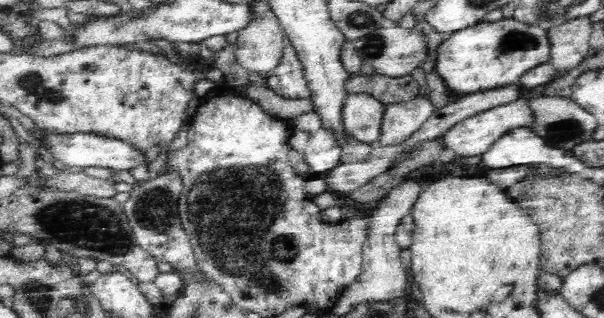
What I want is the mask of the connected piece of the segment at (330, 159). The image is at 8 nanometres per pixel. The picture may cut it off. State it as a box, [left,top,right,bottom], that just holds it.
[303,127,341,175]

